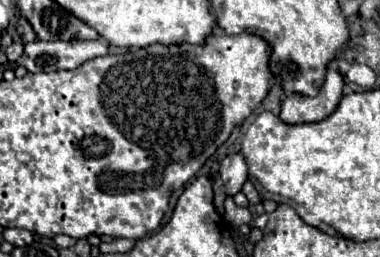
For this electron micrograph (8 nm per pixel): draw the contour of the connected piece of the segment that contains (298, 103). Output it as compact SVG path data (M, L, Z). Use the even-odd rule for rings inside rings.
M328 69L326 81L316 97L304 97L304 95L288 95L282 103L280 119L284 123L316 123L320 119L326 119L340 103L342 99L342 87L344 87L344 77Z

